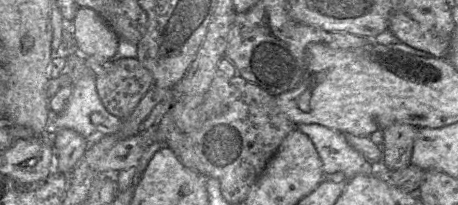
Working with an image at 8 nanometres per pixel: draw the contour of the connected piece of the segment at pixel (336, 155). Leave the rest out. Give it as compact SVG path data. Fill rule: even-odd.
M299 124L296 129L313 142L324 174L340 172L347 179L359 174L373 174L372 164L348 144L344 133L320 124Z

